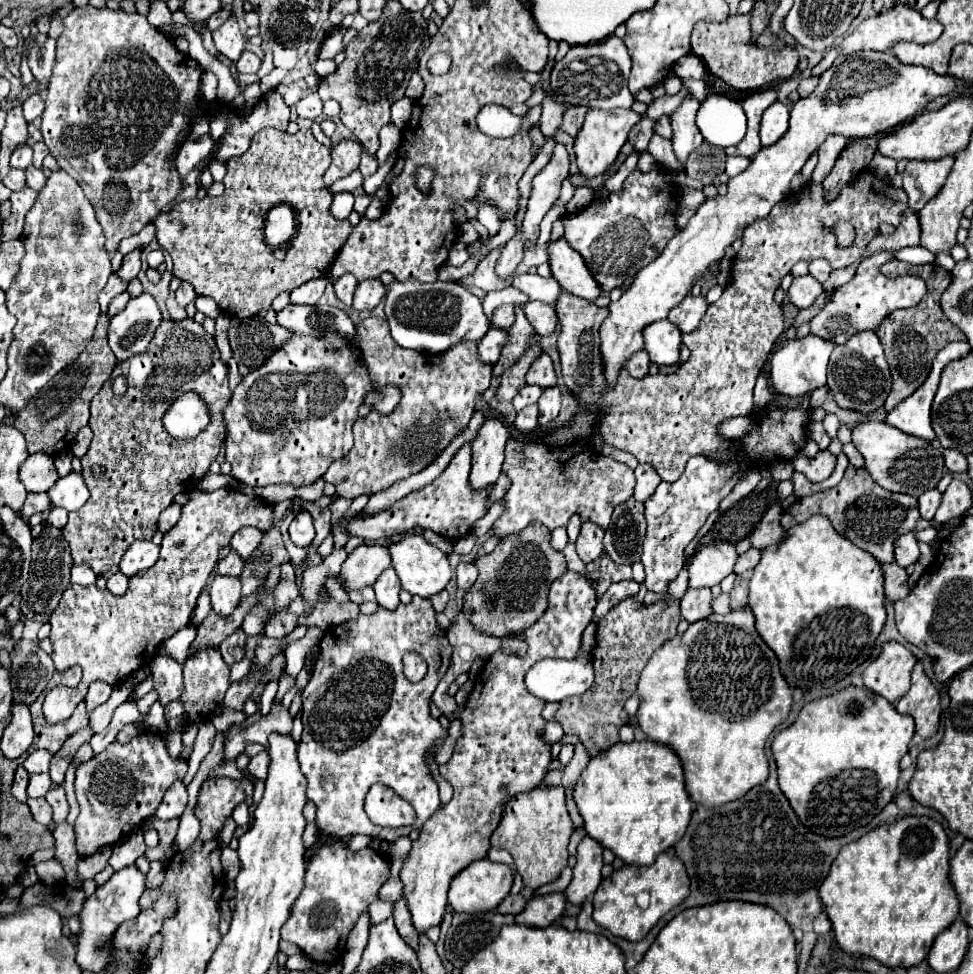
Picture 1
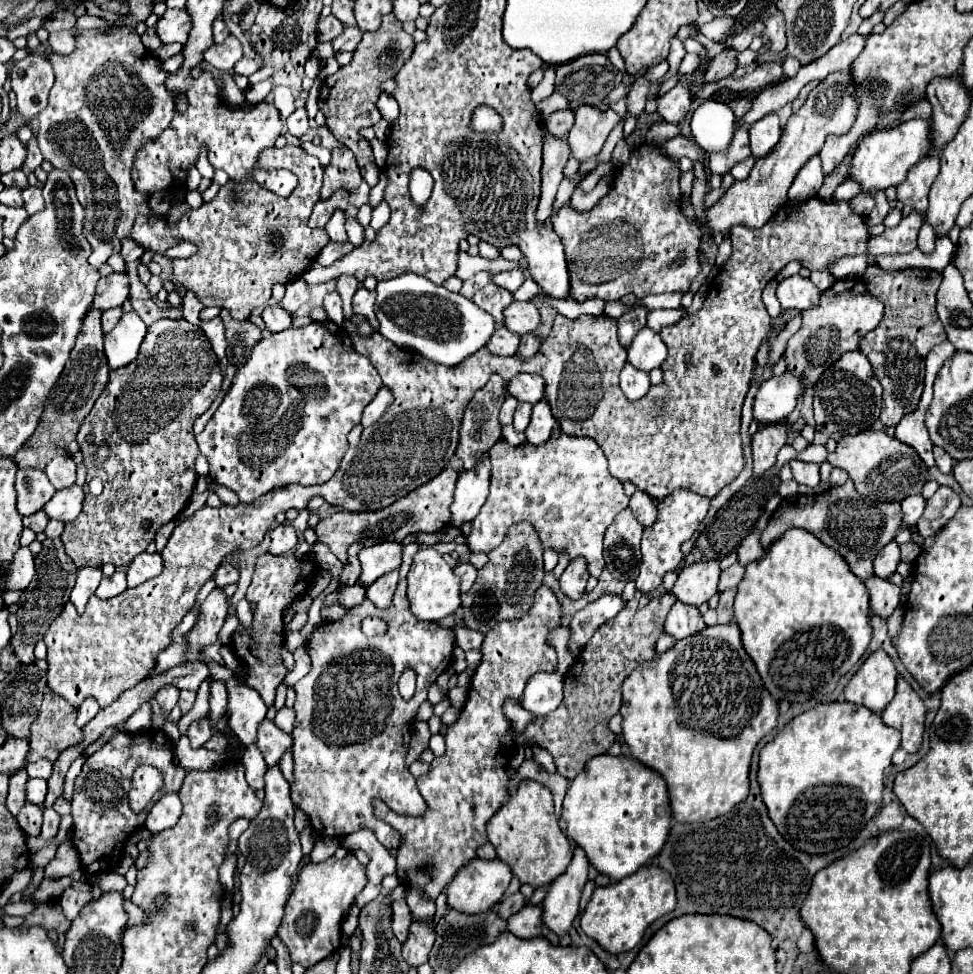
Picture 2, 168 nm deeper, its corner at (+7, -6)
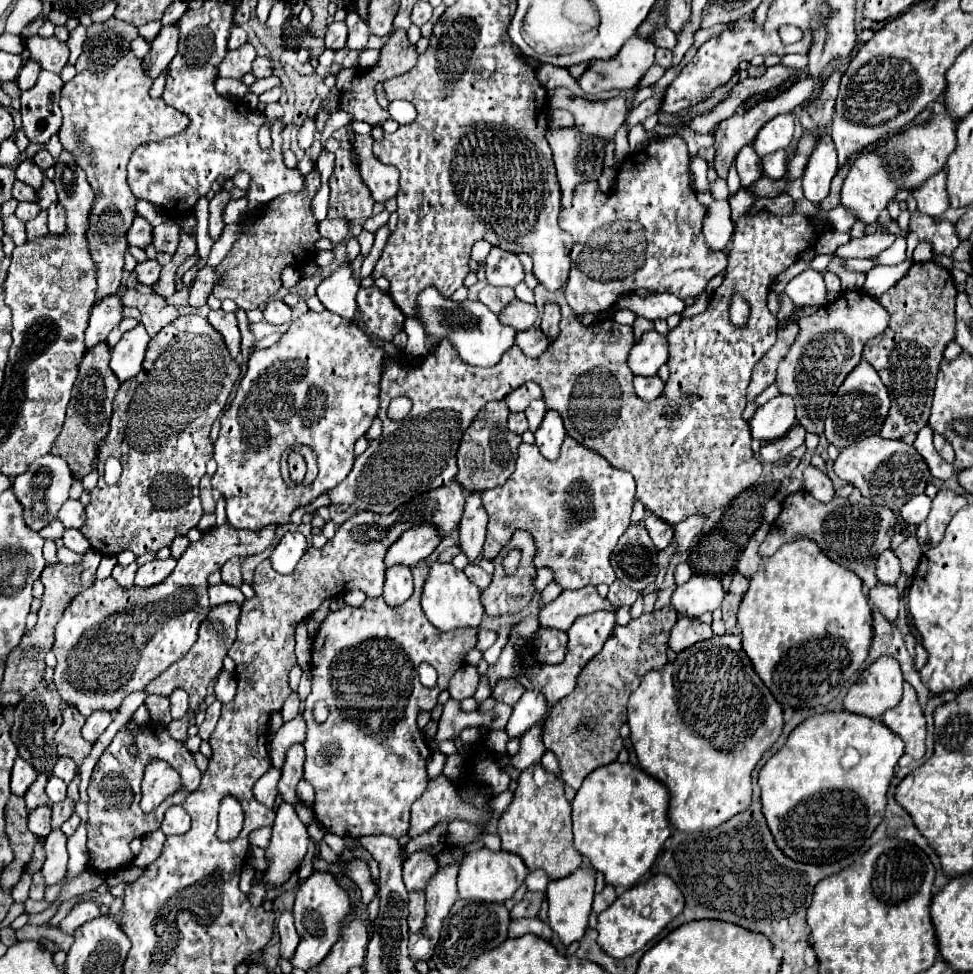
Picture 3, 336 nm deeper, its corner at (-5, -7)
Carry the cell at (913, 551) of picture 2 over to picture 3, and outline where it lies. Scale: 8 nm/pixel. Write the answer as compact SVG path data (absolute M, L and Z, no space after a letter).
M909 536L899 548L893 550L895 556L899 558L901 562L901 570L903 574L907 576L913 576L915 574L915 568L919 564L919 558L921 558L921 548L919 548L919 542L915 536Z

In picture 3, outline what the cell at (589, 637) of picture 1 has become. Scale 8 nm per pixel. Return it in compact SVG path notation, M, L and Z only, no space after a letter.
M539 630L533 638L535 656L541 664L561 664L567 648L567 634L557 630Z

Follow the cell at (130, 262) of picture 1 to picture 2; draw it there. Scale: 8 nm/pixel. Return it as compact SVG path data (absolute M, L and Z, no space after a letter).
M111 273L107 277L99 279L97 293L93 299L93 307L107 311L111 307L123 305L123 301L129 297L129 277L127 273Z

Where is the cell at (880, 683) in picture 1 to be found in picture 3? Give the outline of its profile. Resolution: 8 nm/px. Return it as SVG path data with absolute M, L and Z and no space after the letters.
M879 656L849 688L843 698L843 710L869 718L881 718L885 710L897 706L901 694L903 674L899 662L889 656Z

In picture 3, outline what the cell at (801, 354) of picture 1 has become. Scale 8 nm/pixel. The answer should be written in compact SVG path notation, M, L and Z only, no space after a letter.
M777 396L761 406L749 422L751 438L771 442L783 438L795 424L795 404L791 396Z

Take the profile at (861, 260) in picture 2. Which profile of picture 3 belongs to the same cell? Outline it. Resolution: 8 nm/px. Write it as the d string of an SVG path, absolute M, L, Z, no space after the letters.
M897 238L875 260L877 260L877 264L899 264L899 262L903 262L905 260L905 238Z

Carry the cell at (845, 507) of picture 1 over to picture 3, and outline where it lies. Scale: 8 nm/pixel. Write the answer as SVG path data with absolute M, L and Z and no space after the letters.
M799 490L799 492L789 494L783 500L783 510L777 516L777 520L773 522L763 544L759 546L759 556L763 556L763 558L771 556L785 542L809 538L823 550L823 554L829 560L841 564L843 568L849 568L851 572L855 572L861 578L863 586L873 588L877 584L875 560L883 550L889 548L895 522L897 522L897 518L889 508L863 500L859 490L853 490L853 494L849 498L835 496L829 504L823 504L823 502L815 500L809 492Z

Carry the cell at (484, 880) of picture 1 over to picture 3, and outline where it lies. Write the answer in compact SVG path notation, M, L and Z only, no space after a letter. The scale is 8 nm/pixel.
M473 848L469 850L459 864L459 896L469 900L485 900L485 902L505 902L515 894L515 890L523 884L527 876L527 866L517 854L499 850L493 852L489 848Z

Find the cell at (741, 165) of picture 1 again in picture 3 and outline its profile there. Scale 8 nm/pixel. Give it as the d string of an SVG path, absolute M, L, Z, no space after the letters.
M787 150L771 152L763 158L763 174L771 180L781 180L787 174Z

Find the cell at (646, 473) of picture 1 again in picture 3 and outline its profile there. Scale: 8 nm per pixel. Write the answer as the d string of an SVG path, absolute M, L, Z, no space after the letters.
M649 512L645 514L643 524L645 524L645 528L647 528L653 544L659 550L665 550L671 544L671 540L673 540L673 526L669 526L667 522L663 522L661 518L657 518L657 516L649 514Z

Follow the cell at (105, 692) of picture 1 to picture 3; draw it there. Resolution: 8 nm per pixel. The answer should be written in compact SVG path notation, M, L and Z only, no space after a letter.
M99 710L99 712L93 712L87 720L85 720L85 726L83 726L83 738L87 742L97 742L97 738L105 732L105 728L111 724L111 714L105 712L105 710Z

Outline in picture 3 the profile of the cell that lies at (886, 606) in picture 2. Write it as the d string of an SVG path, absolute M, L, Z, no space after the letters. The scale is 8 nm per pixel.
M875 584L869 590L869 602L889 620L893 622L897 618L897 610L899 610L899 592L895 586L887 586L887 584Z

